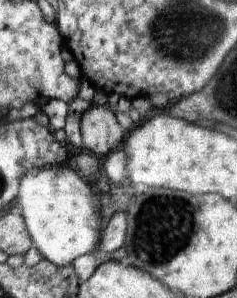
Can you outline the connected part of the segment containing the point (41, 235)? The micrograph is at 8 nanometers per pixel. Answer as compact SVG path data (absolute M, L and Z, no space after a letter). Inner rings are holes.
M47 166L32 169L18 183L16 203L28 235L43 258L58 267L72 265L82 255L93 255L102 237L102 205L93 199L91 186L74 170Z

